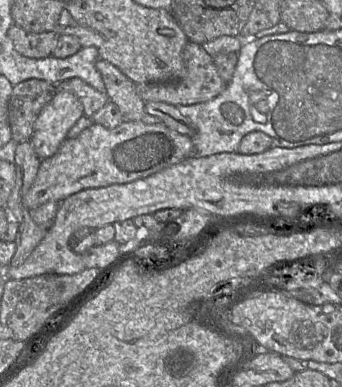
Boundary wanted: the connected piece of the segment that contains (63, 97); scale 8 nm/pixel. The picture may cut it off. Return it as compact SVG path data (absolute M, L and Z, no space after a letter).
M57 88L57 93L40 111L33 125L31 143L36 155L41 159L53 156L67 138L71 127L84 115L83 106L71 92Z

